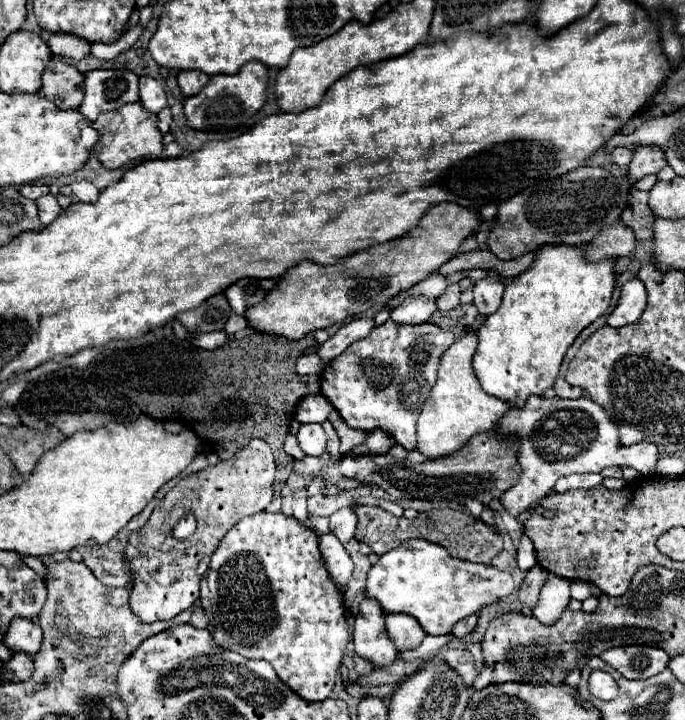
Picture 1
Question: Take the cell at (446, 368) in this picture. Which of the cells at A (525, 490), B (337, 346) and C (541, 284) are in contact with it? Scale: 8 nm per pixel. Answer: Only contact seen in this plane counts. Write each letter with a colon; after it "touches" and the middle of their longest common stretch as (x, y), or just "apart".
A: touches (502, 415)
B: apart
C: touches (478, 378)

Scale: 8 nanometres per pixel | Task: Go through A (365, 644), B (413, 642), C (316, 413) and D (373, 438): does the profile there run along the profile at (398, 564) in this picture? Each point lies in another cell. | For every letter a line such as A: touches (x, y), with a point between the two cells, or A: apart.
A: touches (378, 602)
B: touches (410, 616)
C: apart
D: apart

